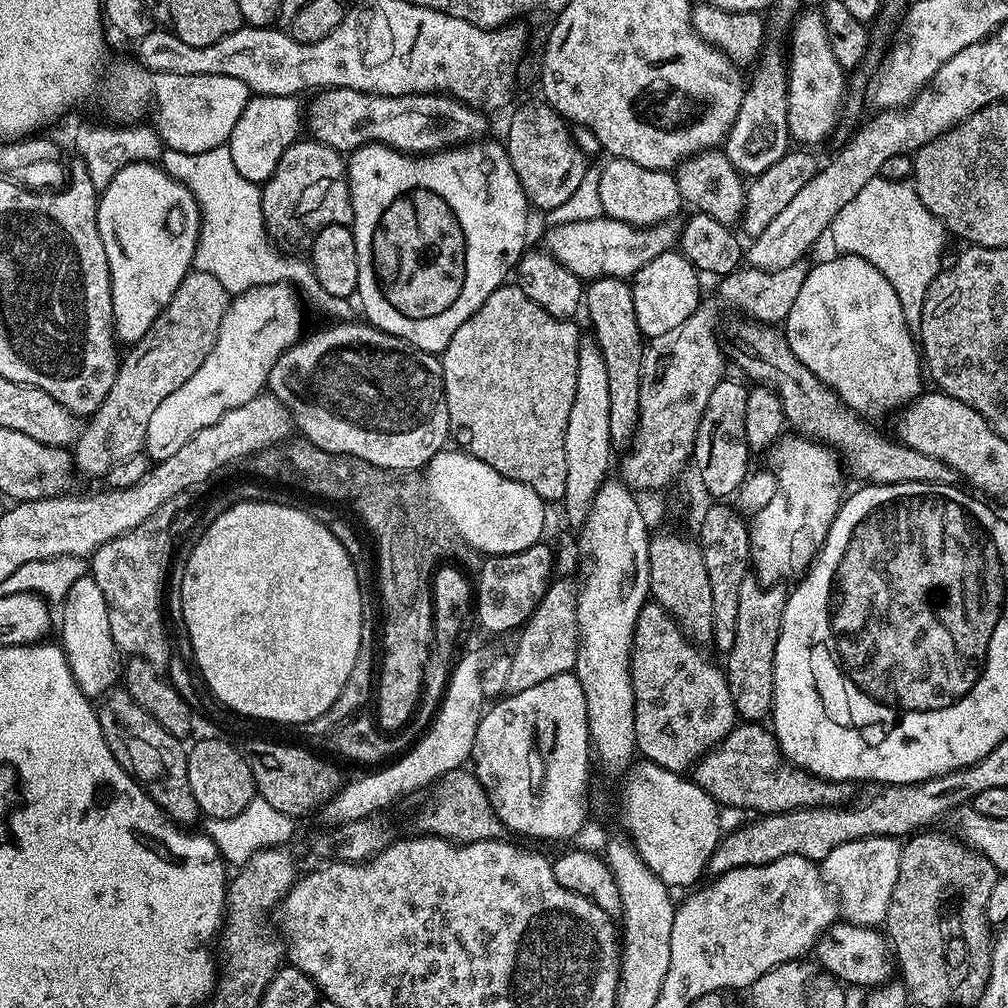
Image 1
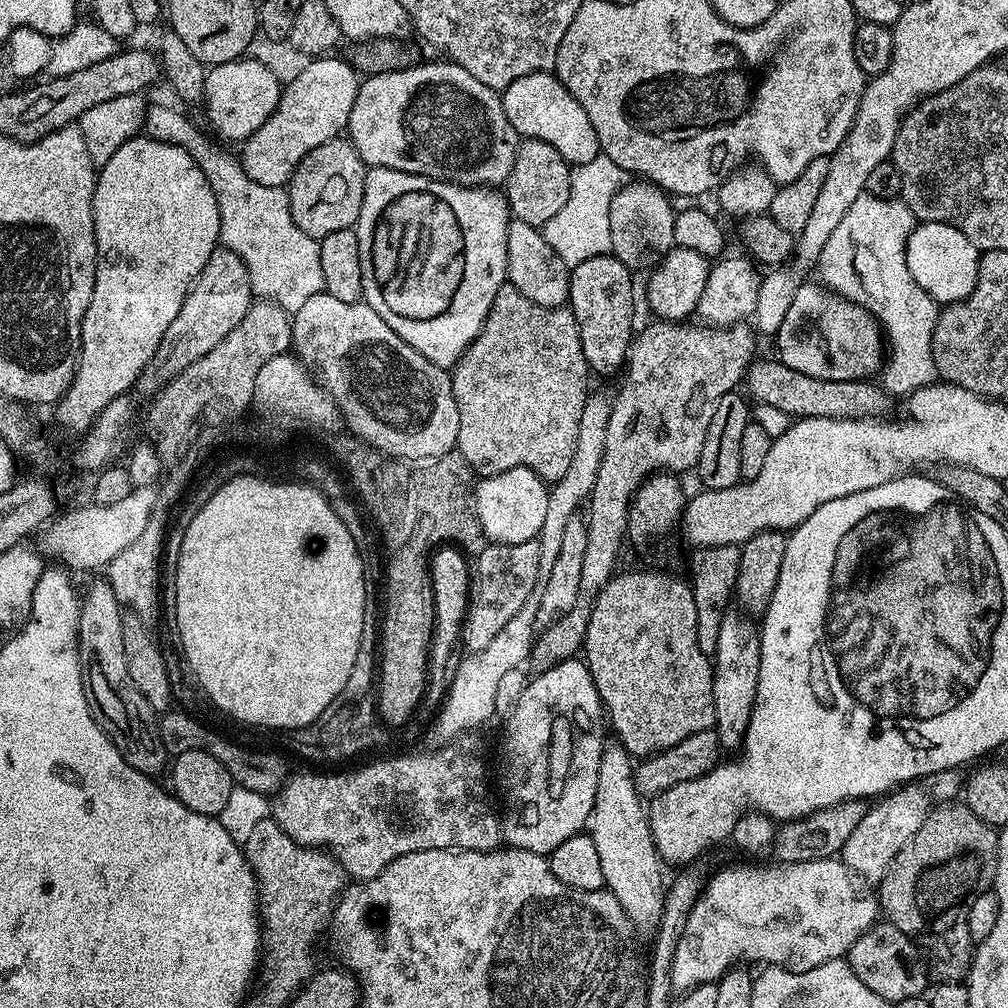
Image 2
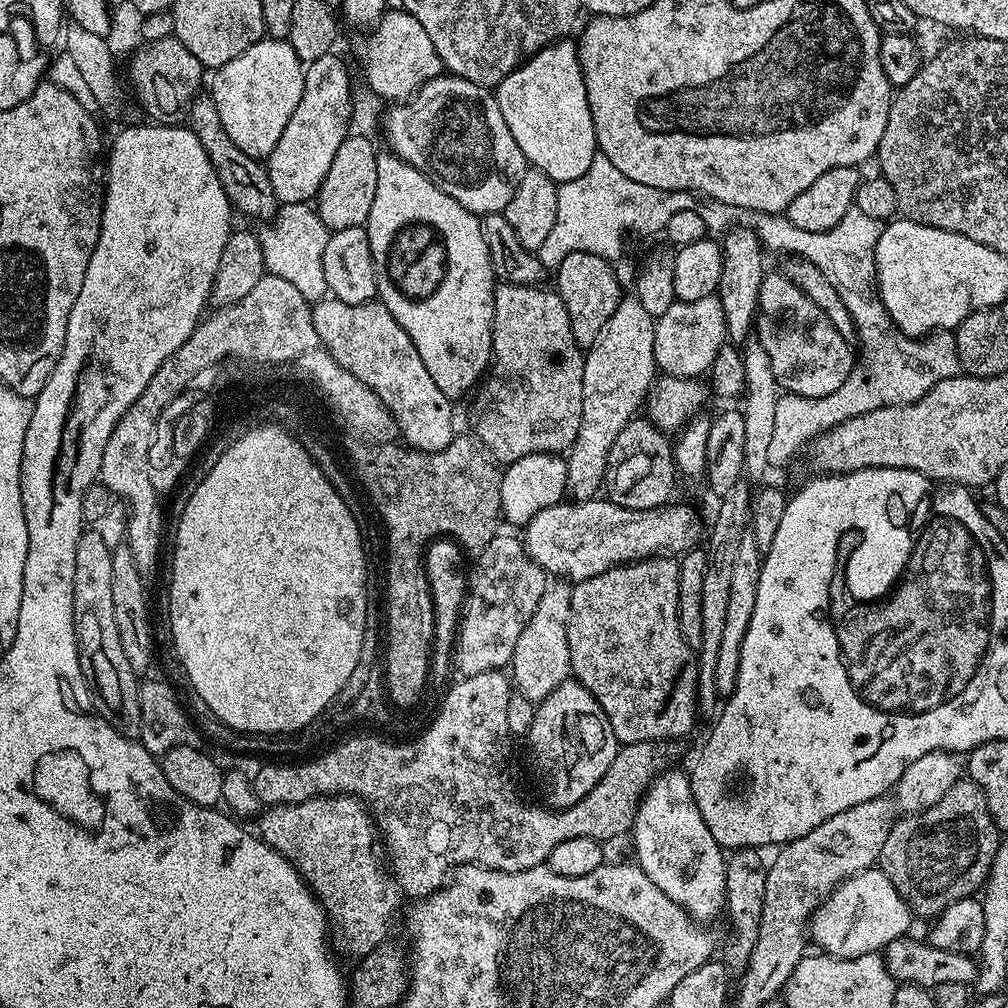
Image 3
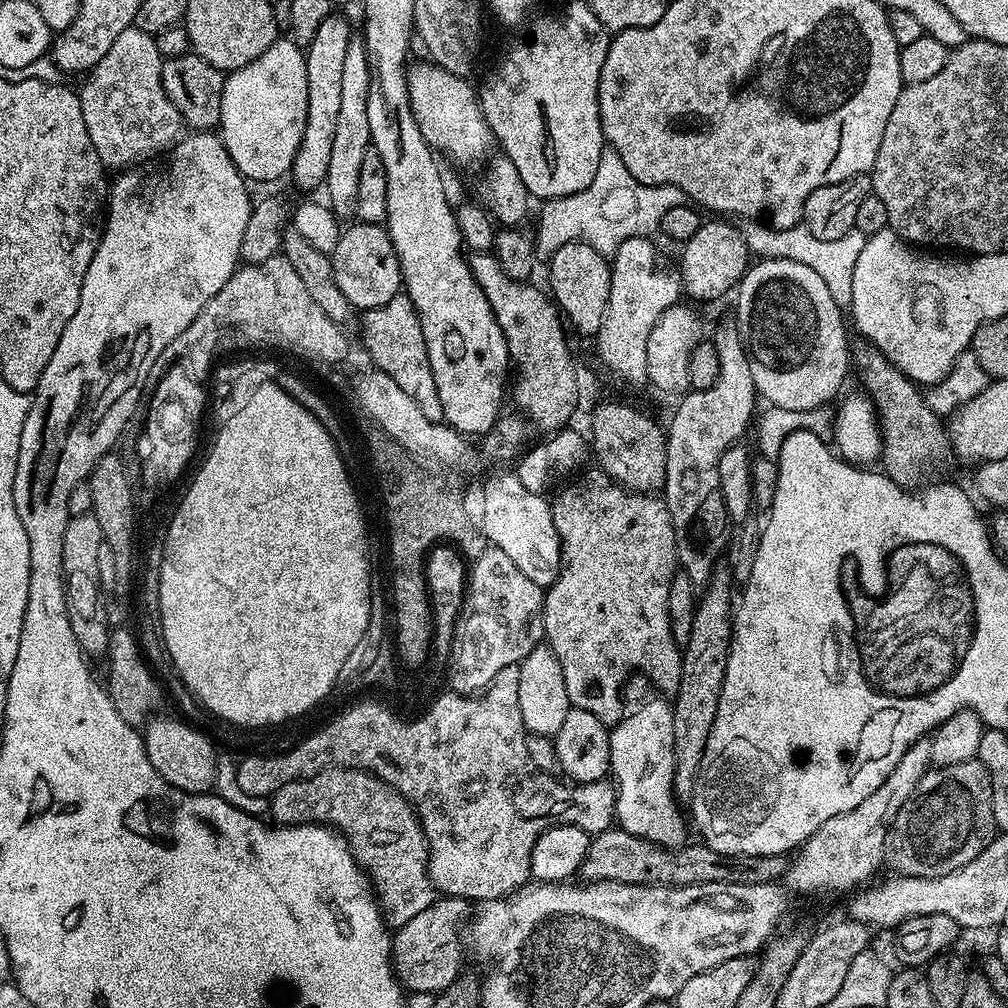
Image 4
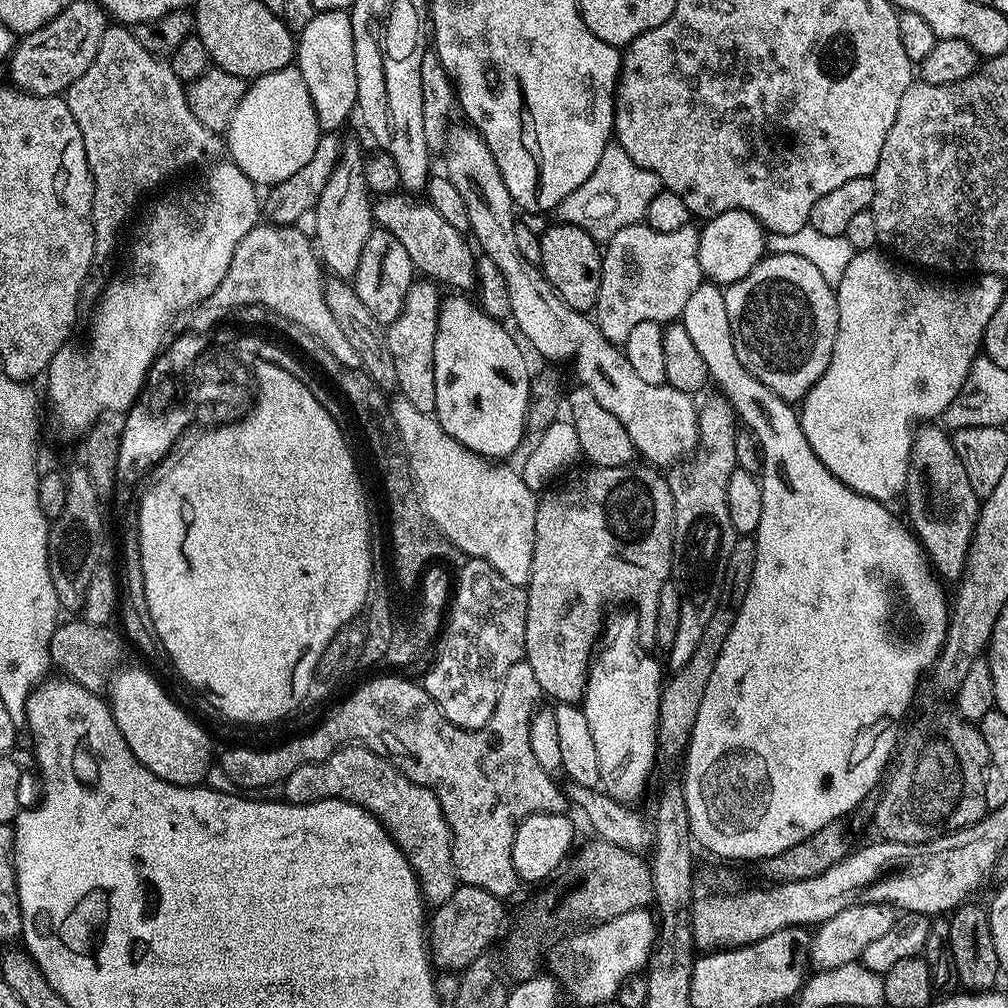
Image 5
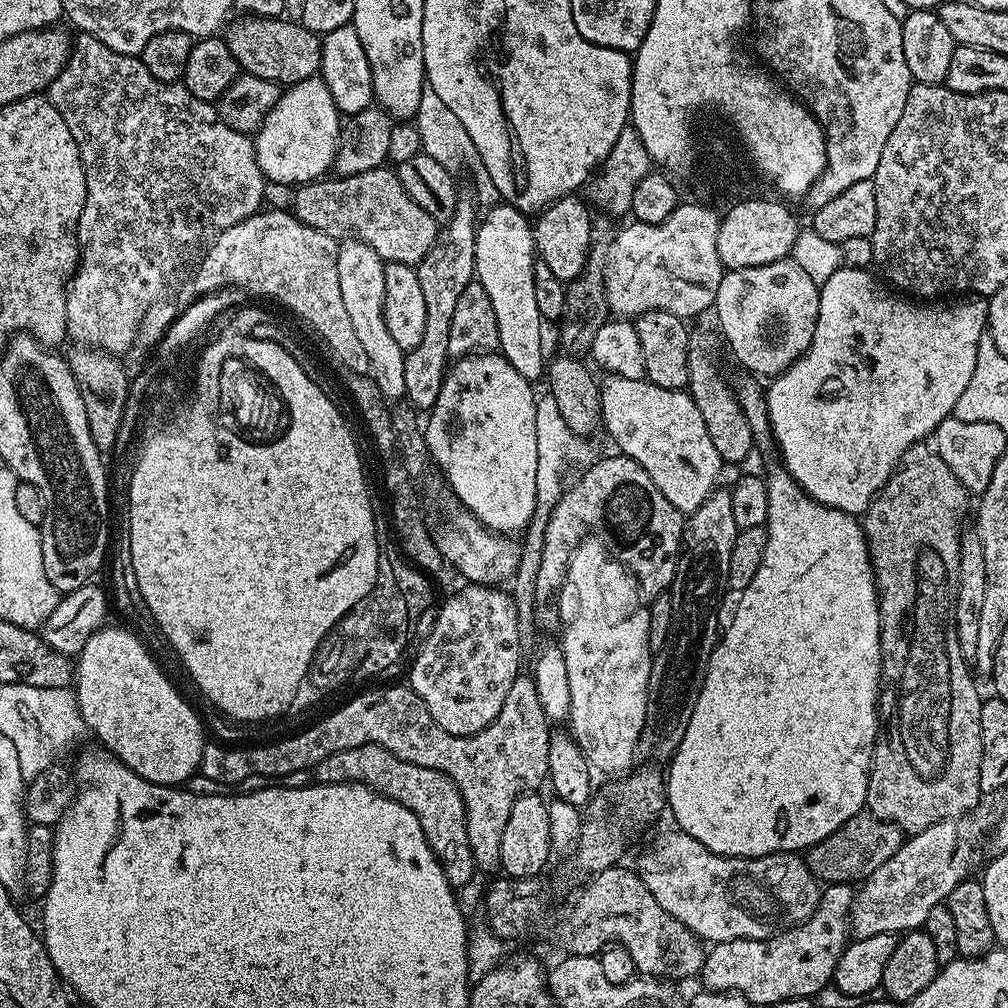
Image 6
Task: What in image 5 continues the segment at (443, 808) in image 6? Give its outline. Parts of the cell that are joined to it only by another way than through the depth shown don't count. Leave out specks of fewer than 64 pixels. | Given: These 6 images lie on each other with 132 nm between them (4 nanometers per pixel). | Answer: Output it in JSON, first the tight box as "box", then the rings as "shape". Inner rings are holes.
{"box":[284,744,458,905],"shape":[[[349,744],[322,762],[298,766],[284,779],[284,800],[289,804],[309,804],[319,800],[345,800],[357,804],[383,824],[393,842],[408,856],[420,880],[420,891],[429,905],[445,904],[458,886],[452,857],[452,831],[442,814],[438,798],[430,790],[410,782],[386,758],[359,744]]]}

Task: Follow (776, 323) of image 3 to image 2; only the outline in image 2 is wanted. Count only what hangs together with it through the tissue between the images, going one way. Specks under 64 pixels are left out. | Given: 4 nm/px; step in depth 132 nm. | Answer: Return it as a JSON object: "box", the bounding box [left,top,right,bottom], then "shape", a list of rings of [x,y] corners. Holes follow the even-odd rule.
{"box":[774,283,886,380],"shape":[[[823,283],[800,285],[774,343],[779,360],[802,374],[823,380],[863,380],[881,371],[886,359],[886,344],[882,339],[880,321],[862,306],[829,290]]]}

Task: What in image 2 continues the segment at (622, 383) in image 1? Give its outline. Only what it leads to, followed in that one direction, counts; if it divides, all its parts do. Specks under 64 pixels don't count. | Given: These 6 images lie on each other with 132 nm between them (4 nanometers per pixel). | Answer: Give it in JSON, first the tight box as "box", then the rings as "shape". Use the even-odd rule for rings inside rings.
{"box":[567,256,636,376],"shape":[[[595,256],[586,258],[578,267],[571,269],[570,294],[567,307],[571,308],[574,318],[578,322],[578,334],[582,342],[582,354],[586,354],[586,362],[593,373],[600,376],[612,376],[616,371],[627,365],[629,349],[634,339],[632,330],[632,315],[636,308],[632,305],[632,276],[633,269],[627,268],[617,256]]]}

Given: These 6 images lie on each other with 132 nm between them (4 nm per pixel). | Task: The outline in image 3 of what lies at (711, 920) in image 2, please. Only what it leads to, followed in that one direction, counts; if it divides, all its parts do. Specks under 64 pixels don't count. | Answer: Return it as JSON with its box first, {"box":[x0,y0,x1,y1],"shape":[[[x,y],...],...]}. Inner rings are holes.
{"box":[630,770,914,959],"shape":[[[665,770],[652,781],[636,807],[636,820],[632,823],[630,837],[636,847],[635,863],[678,906],[688,911],[697,922],[712,922],[725,911],[724,866],[725,849],[710,834],[710,826],[702,818],[694,802],[692,782],[687,775]],[[879,866],[867,868],[864,872],[846,878],[839,886],[833,888],[819,904],[812,914],[810,921],[810,940],[817,944],[821,953],[834,956],[838,959],[858,958],[860,955],[879,953],[890,942],[909,935],[914,913],[907,902],[894,890],[894,882],[886,878],[886,874]]]}

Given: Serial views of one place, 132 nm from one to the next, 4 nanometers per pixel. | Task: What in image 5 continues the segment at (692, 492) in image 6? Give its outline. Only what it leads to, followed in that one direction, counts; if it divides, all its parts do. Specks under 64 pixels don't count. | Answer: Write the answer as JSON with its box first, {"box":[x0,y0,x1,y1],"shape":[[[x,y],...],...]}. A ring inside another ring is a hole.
{"box":[443,127,698,470],"shape":[[[453,127],[447,133],[443,171],[448,180],[454,182],[458,194],[462,194],[462,202],[466,202],[469,231],[474,234],[475,245],[480,246],[479,251],[494,262],[506,280],[515,331],[532,343],[538,355],[548,359],[545,361],[564,366],[569,360],[580,379],[577,380],[579,387],[590,390],[599,404],[626,426],[630,442],[634,442],[637,453],[645,456],[649,465],[664,470],[691,457],[698,442],[697,401],[692,401],[695,399],[689,393],[674,390],[666,382],[645,382],[634,366],[630,366],[623,347],[609,342],[591,315],[566,306],[543,271],[529,262],[519,249],[515,237],[516,207],[510,198],[510,190],[506,190],[502,170],[498,170],[498,162],[494,162],[494,154],[490,154],[490,146],[486,146],[475,128],[463,127]]]}

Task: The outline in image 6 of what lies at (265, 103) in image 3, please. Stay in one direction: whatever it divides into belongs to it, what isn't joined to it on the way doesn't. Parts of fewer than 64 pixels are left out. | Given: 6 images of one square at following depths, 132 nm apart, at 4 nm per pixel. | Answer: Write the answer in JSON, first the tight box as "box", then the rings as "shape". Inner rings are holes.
{"box":[254,74,342,186],"shape":[[[318,74],[306,78],[306,82],[287,85],[281,91],[278,102],[266,114],[266,118],[254,133],[256,157],[258,166],[262,170],[265,181],[276,184],[292,184],[299,186],[308,184],[311,180],[319,180],[325,175],[324,172],[333,167],[336,162],[337,141],[342,131],[342,113],[334,106],[334,98],[330,98],[330,90],[326,82]]]}

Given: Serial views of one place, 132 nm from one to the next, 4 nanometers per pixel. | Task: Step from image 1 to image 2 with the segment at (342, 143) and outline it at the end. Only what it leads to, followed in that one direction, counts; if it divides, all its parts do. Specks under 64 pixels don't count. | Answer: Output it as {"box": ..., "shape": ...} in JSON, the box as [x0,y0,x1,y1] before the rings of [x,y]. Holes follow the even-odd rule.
{"box":[347,58,518,186],"shape":[[[440,58],[437,64],[416,64],[405,66],[394,72],[378,72],[361,79],[360,89],[354,98],[354,110],[350,110],[347,139],[352,141],[362,162],[368,168],[389,168],[399,172],[409,172],[415,176],[428,176],[432,180],[445,180],[448,184],[463,184],[465,186],[500,186],[505,183],[514,166],[515,154],[518,147],[518,137],[514,126],[510,126],[510,118],[506,118],[504,101],[501,93],[495,92],[490,86],[478,82],[470,70]]]}

